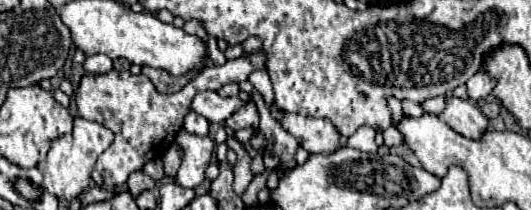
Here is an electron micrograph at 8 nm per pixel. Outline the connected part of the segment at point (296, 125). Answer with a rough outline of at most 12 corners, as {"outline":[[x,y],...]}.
{"outline":[[285,113],[281,125],[309,153],[331,155],[341,135],[329,119]]}

